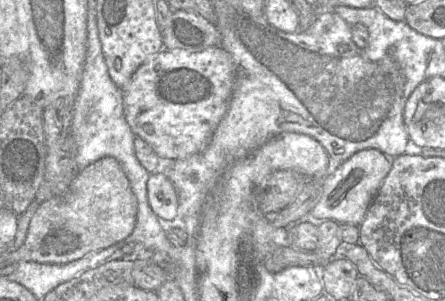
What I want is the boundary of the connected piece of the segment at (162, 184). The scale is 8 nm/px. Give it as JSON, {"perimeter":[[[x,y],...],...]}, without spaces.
{"perimeter":[[[164,173],[149,174],[147,197],[151,210],[159,220],[172,221],[176,218],[179,206],[177,193]]]}

